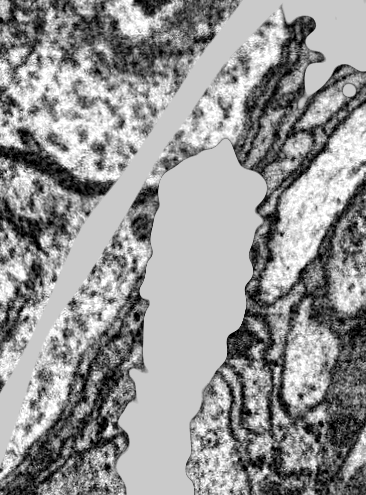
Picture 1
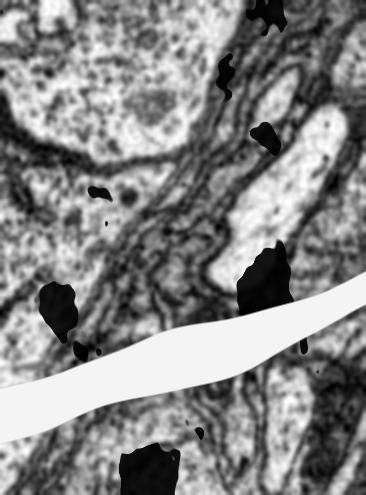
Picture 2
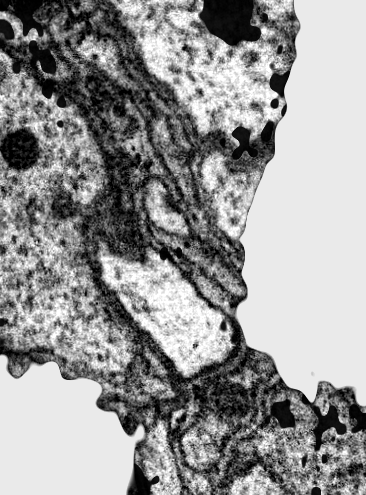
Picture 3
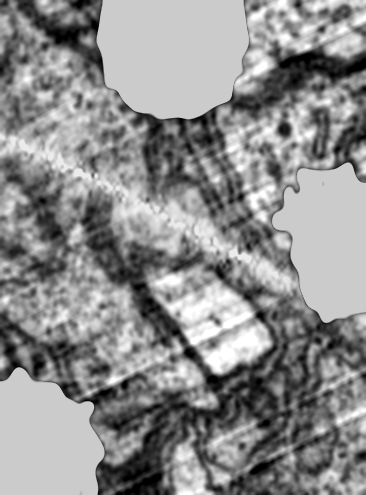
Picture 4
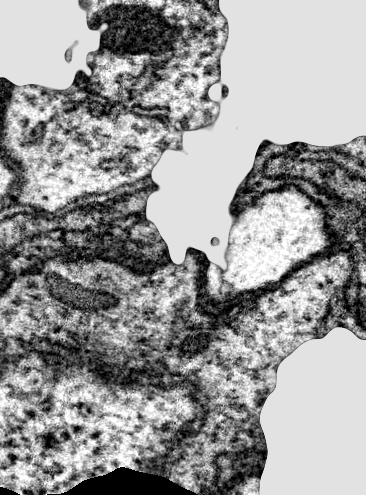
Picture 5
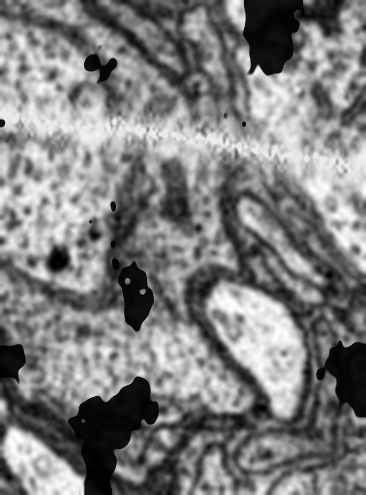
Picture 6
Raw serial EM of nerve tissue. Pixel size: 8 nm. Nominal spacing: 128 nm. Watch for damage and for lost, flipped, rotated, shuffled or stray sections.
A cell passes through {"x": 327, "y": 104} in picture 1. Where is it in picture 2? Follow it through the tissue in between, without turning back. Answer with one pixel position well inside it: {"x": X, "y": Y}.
{"x": 273, "y": 107}

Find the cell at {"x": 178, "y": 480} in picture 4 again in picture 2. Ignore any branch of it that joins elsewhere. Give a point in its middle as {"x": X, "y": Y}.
{"x": 290, "y": 398}

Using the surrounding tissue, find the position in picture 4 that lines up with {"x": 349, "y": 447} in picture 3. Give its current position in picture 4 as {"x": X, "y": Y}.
{"x": 363, "y": 442}

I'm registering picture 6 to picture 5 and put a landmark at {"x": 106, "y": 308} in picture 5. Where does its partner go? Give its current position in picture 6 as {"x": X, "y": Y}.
{"x": 153, "y": 170}

